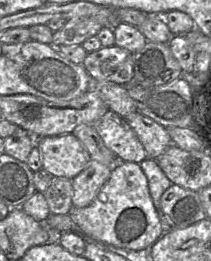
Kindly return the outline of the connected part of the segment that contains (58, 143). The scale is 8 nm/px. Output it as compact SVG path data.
M73 134L36 139L41 152L42 168L53 177L72 180L89 163L91 157Z

